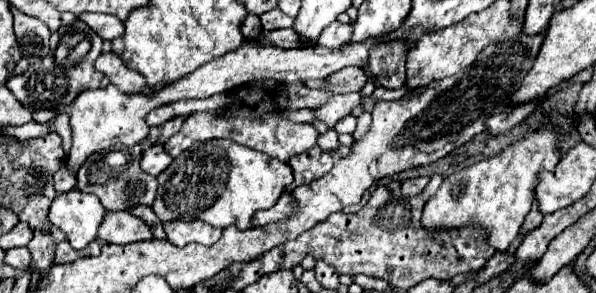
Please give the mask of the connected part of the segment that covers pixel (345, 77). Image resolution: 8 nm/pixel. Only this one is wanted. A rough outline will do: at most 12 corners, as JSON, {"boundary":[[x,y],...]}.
{"boundary":[[342,68],[328,76],[332,94],[360,92],[366,84],[362,68]]}

